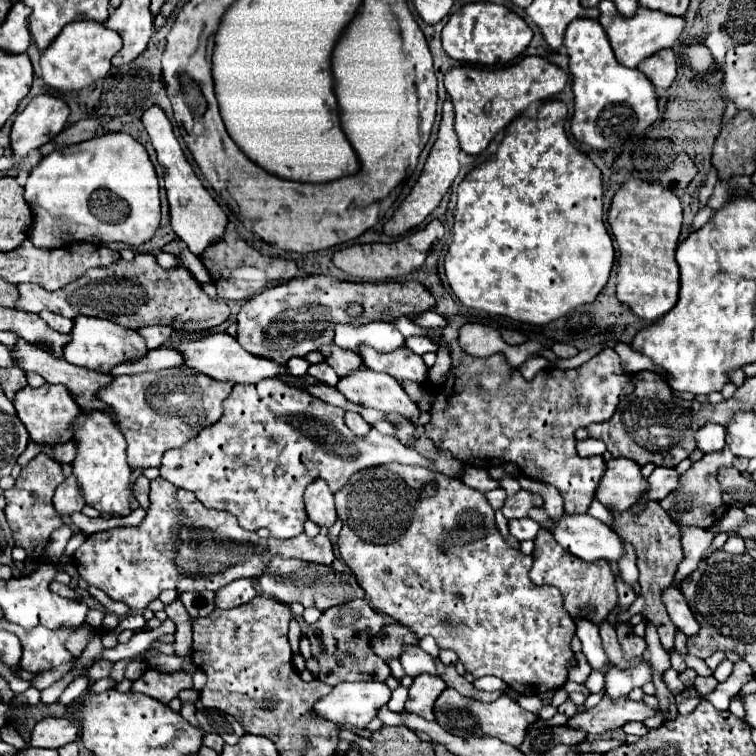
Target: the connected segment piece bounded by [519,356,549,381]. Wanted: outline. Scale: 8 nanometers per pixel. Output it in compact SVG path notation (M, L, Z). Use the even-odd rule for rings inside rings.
M538 356L528 359L519 367L519 370L522 373L523 377L527 381L530 381L538 371L546 369L546 367L548 368L548 366L549 361L542 356Z

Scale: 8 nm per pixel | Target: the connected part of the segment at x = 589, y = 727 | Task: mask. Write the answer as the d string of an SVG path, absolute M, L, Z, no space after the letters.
M604 697L596 707L574 715L568 721L570 729L584 729L590 735L612 731L624 727L630 721L646 721L654 717L656 709L648 707L644 701L632 699L610 699Z

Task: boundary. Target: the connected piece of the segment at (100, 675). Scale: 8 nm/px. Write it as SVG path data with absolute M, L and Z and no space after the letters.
M98 661L94 663L90 669L88 669L88 677L90 679L104 679L110 675L110 669L112 669L112 663L108 661Z

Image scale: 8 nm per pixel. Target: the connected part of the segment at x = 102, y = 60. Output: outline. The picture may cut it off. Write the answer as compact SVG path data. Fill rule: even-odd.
M96 21L68 23L52 41L52 45L42 51L40 57L42 79L46 81L46 85L58 91L84 89L92 85L96 79L102 79L110 71L112 67L110 59L118 53L120 47L122 47L122 37L112 29L106 29L102 23Z

